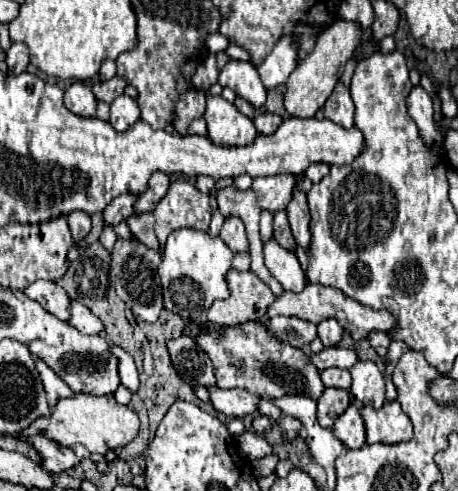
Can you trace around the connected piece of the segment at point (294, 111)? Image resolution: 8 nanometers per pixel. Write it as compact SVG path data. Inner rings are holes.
M335 20L335 24L327 26L317 42L315 48L307 54L307 58L303 58L297 68L293 70L293 74L287 80L287 94L285 94L285 108L291 116L297 118L311 118L315 116L317 110L323 108L325 100L331 96L335 84L339 82L343 68L347 64L347 60L353 56L355 48L361 42L361 34L363 28L359 22L351 22L351 20Z

